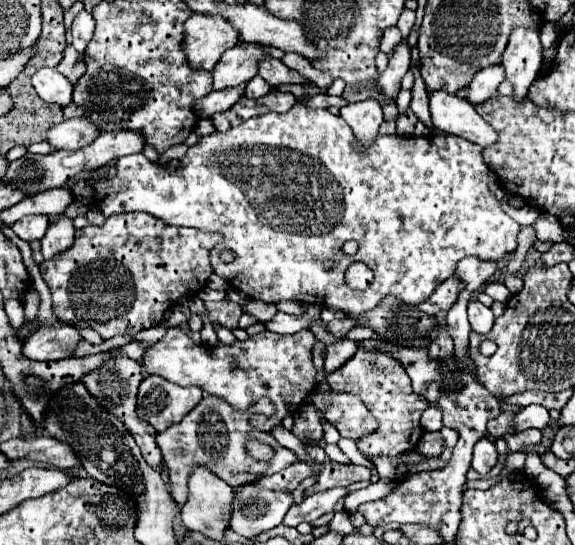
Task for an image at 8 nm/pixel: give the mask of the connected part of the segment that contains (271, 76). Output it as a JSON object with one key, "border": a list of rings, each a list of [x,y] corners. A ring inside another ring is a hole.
{"border":[[[263,56],[257,70],[259,70],[259,76],[271,84],[271,88],[277,88],[281,84],[305,84],[305,78],[301,74],[287,68],[281,60],[273,56]]]}

